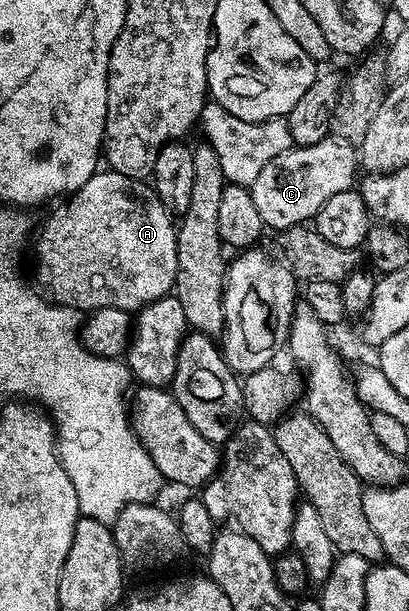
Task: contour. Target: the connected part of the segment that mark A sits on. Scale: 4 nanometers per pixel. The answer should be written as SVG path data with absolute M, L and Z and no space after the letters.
M99 170L92 178L88 178L88 182L84 182L84 186L80 186L78 192L62 203L66 202L47 218L46 225L39 232L37 229L36 239L32 244L34 268L42 283L41 291L49 294L53 303L73 306L79 310L119 308L133 313L174 292L178 273L176 220L162 205L146 180L128 178L128 174L119 172Z

